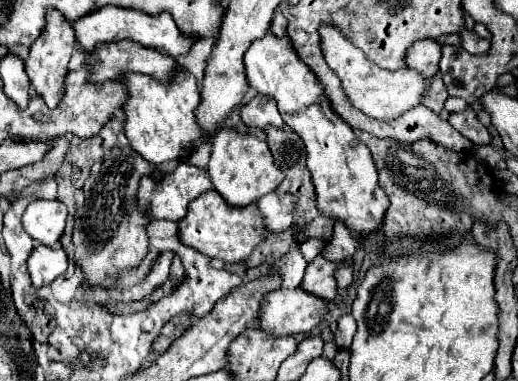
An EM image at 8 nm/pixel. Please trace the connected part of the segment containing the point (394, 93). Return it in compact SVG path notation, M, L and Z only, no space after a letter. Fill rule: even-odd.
M322 24L320 26L320 40L322 40L322 52L326 58L326 64L342 80L342 88L344 88L346 96L350 98L350 102L354 104L354 108L362 110L366 116L392 122L398 116L402 116L404 112L422 104L422 100L426 98L428 80L420 72L410 70L410 68L392 72L392 70L384 70L384 68L372 64L366 58L366 54L360 48L356 48L342 34L342 30L336 28L334 24Z

